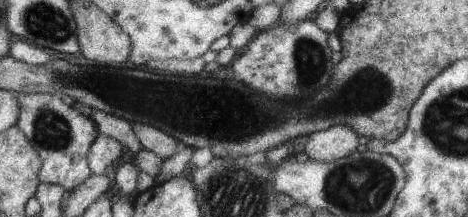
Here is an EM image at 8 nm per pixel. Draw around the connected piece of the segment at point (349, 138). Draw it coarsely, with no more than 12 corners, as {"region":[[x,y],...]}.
{"region":[[333,126],[309,137],[310,160],[334,162],[356,152],[358,133]]}

